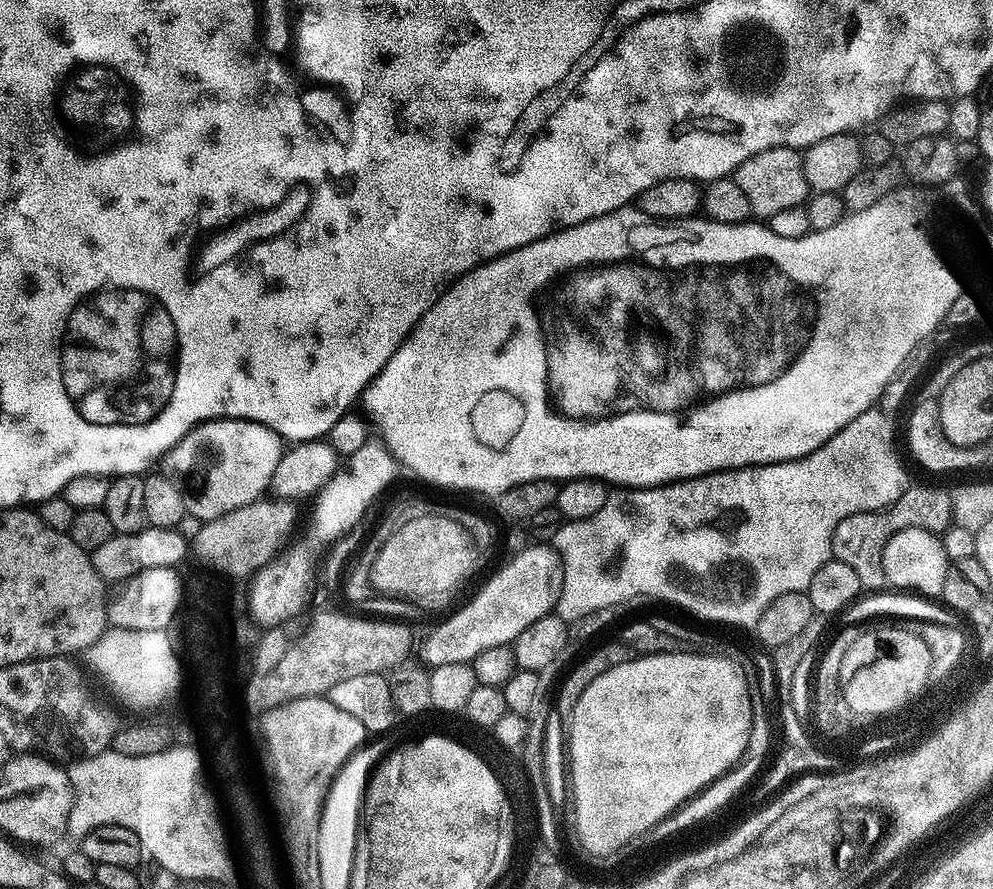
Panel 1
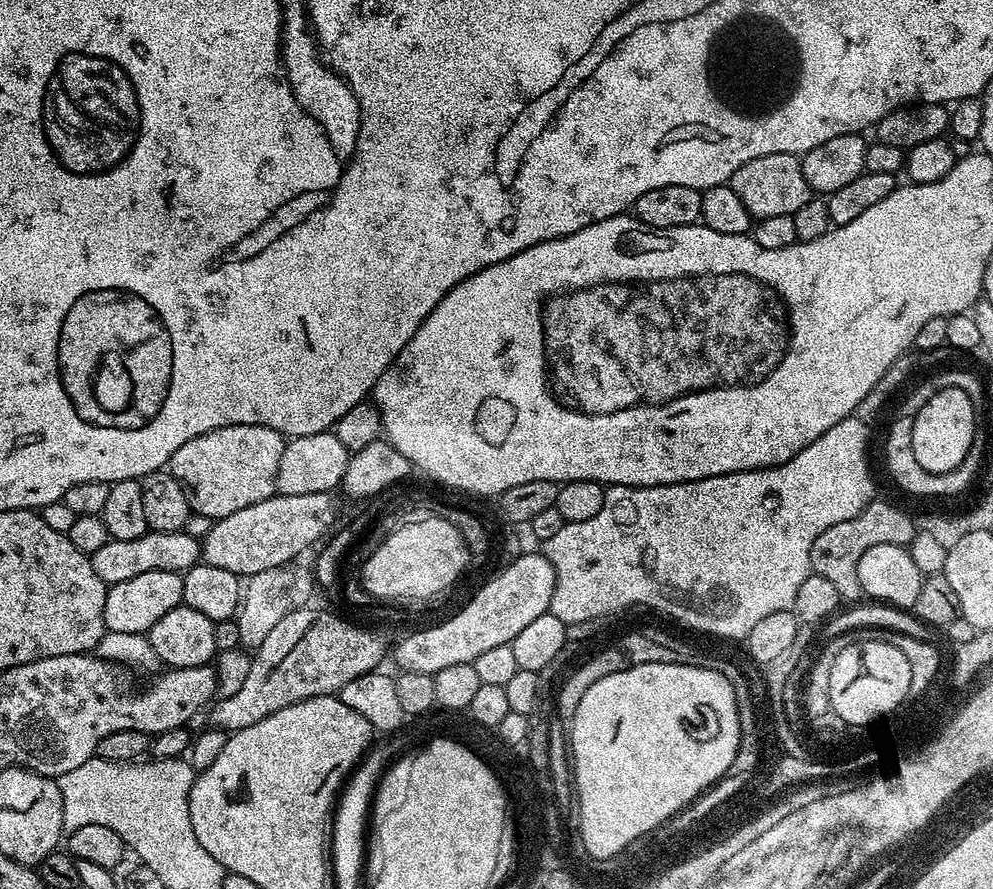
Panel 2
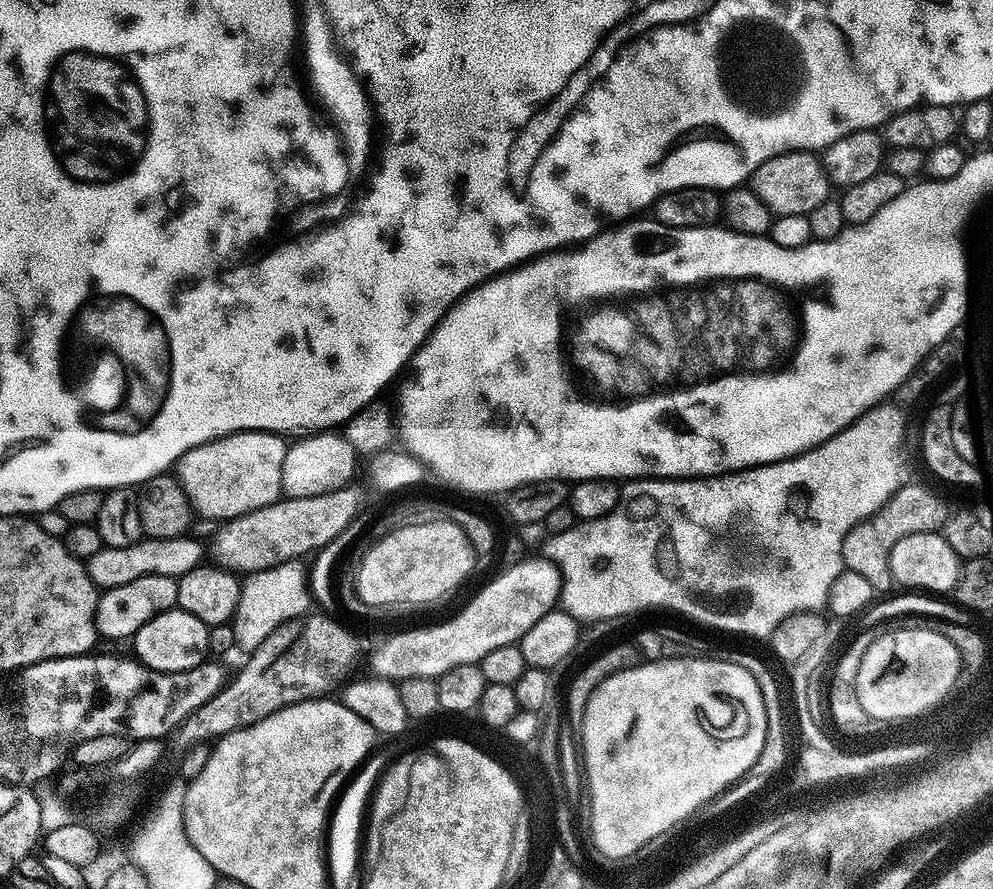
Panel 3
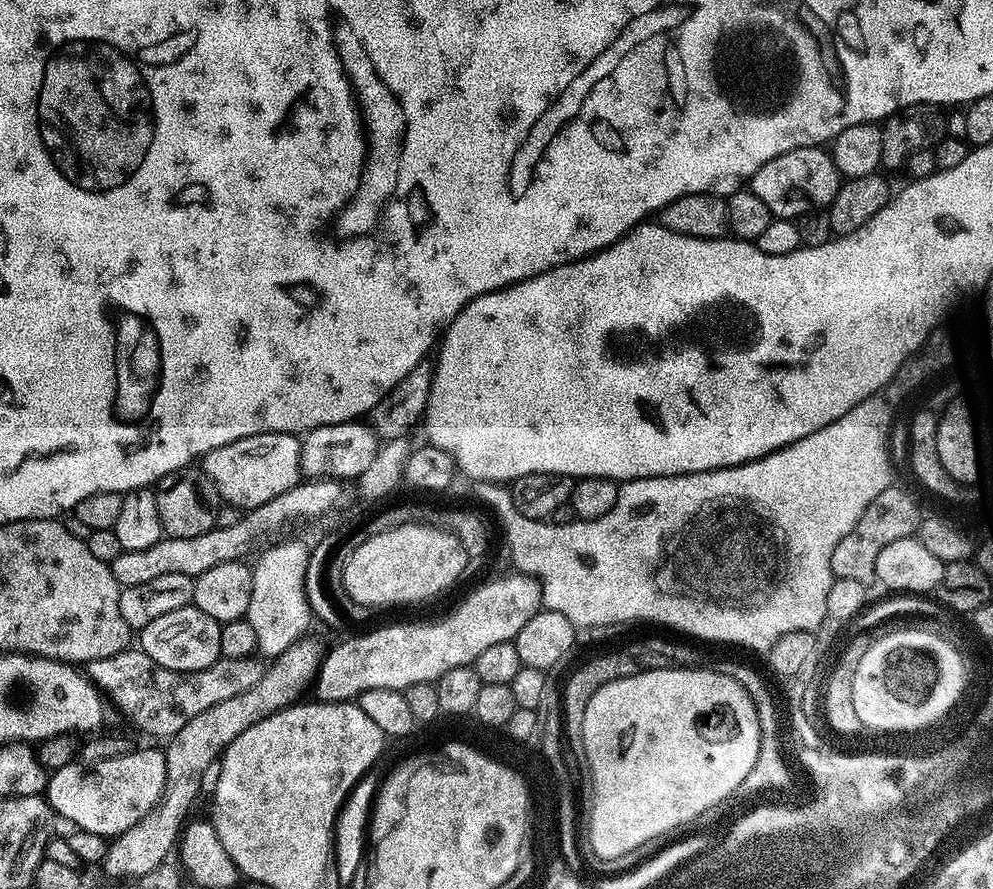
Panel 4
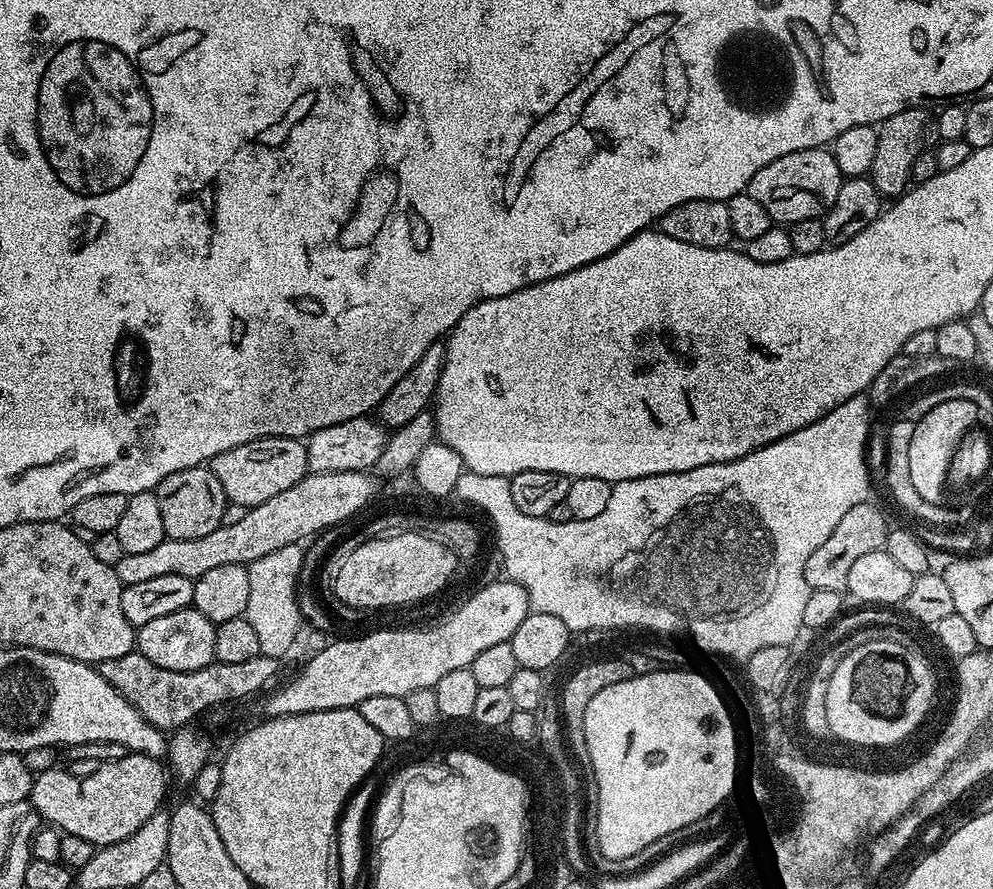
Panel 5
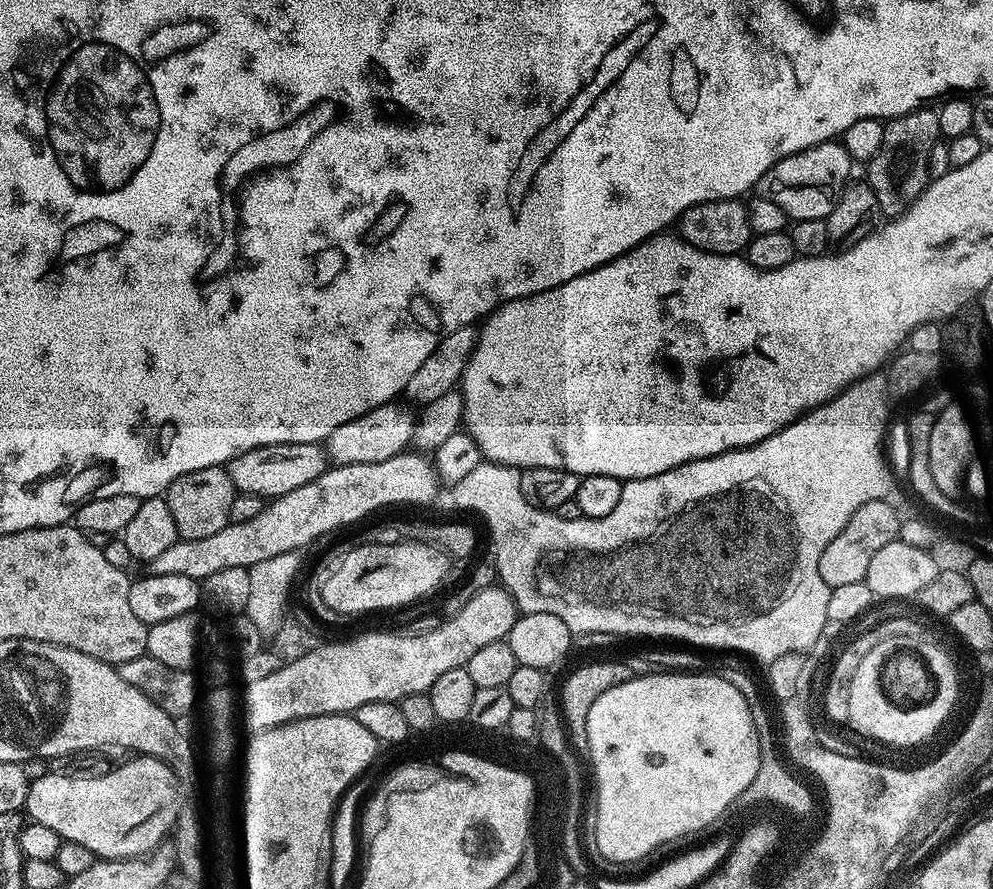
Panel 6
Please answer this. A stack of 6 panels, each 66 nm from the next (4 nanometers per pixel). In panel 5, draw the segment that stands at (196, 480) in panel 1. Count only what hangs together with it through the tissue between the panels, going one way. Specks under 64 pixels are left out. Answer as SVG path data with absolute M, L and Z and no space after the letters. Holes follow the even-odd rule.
M263 436L218 454L210 461L210 467L214 478L222 482L228 501L248 509L257 508L262 502L274 498L274 494L290 490L290 486L309 475L308 445L303 439L291 436Z

